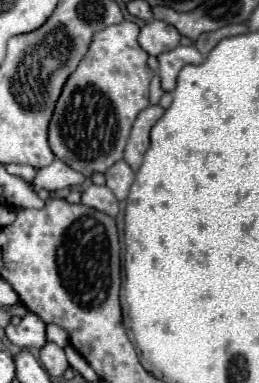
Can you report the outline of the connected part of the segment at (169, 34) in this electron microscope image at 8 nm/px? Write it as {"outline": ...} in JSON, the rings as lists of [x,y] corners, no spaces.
{"outline":[[[152,21],[140,29],[138,43],[148,55],[160,55],[160,53],[180,45],[180,37],[182,35],[178,33],[176,27],[164,23],[164,21]]]}

